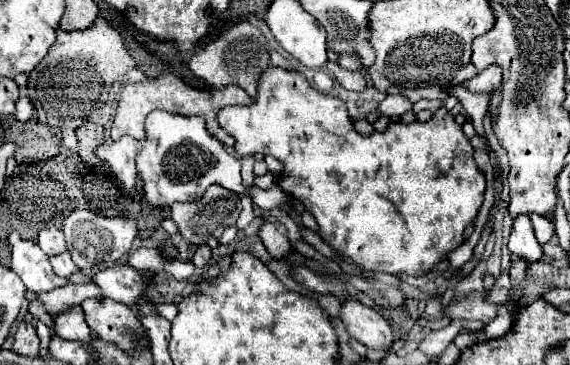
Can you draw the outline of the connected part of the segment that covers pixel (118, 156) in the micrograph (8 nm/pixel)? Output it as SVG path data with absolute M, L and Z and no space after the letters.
M130 136L120 138L118 142L112 144L102 144L98 146L94 152L98 158L102 158L110 170L116 174L116 178L122 182L124 190L134 188L136 178L138 178L138 170L136 170L136 140Z

